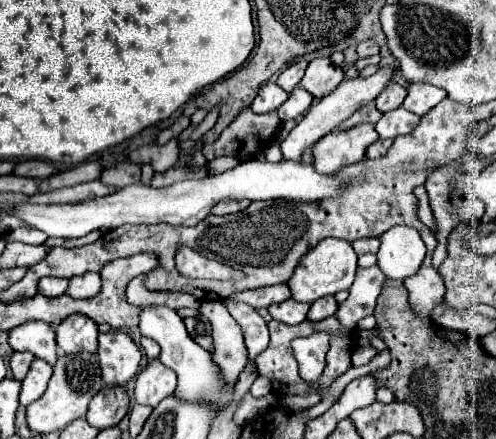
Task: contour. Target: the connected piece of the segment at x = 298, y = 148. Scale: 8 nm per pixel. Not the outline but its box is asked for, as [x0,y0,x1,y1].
[281,68,391,160]

